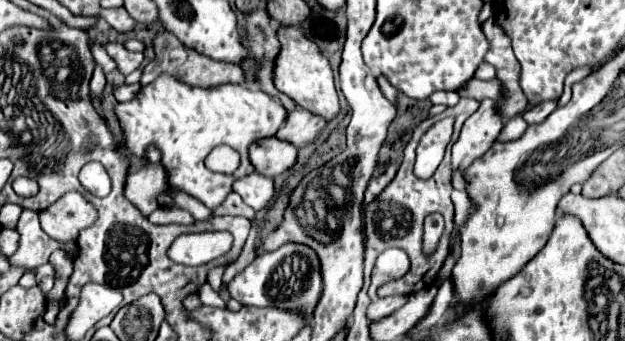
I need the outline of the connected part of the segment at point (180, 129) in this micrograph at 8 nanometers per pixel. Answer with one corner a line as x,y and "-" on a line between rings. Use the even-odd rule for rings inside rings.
160,75
156,81
142,87
140,93
132,101
118,103
116,115
118,115
120,127
124,131
124,145
130,153
144,157
144,149
150,143
154,143
162,151
162,165
168,171
170,187
186,191
188,195
200,199
206,207
212,209
212,207
218,207
226,199
226,195
232,191
232,181
236,177
244,177
254,171
248,161
248,145
262,137
276,135
278,127
284,123
286,109
278,101
274,101
270,95
266,95
258,89
256,91
248,89
246,85
230,85
228,83
228,85
216,85
216,87
204,89
204,87
186,85
170,75
-
216,145
230,145
240,153
240,167
236,169
234,175
222,175
222,173
214,173
214,171
206,169
204,159

